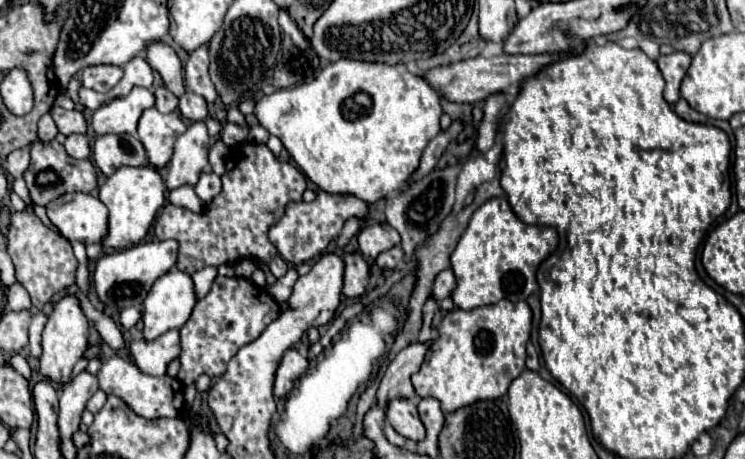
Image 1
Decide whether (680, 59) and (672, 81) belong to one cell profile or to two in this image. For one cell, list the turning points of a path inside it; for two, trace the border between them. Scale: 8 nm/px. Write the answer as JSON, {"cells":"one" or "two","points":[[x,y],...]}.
{"cells":"one","points":[[672,66],[669,78]]}

